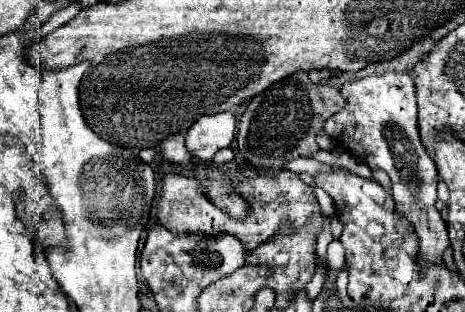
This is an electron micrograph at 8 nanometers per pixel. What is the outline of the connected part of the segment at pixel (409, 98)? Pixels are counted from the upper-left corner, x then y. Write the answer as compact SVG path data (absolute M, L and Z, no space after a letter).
M405 72L367 76L343 84L341 96L345 98L345 108L325 122L325 132L339 140L337 144L343 146L345 152L353 154L369 168L377 166L389 174L397 212L407 216L419 236L421 262L441 262L443 250L449 248L449 236L445 220L435 208L439 176L433 158L427 154L419 138L415 84L411 76Z

